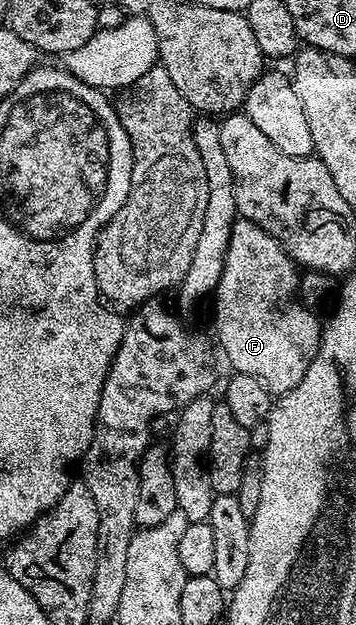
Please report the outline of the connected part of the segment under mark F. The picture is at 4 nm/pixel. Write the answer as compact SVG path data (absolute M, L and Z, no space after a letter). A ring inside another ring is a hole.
M238 219L231 227L231 243L227 243L227 259L223 267L223 275L217 284L217 292L213 305L213 325L217 328L217 341L221 344L221 349L225 352L225 357L229 360L230 370L233 373L242 373L243 375L251 375L251 379L259 379L259 383L263 383L263 387L267 387L270 395L280 395L291 391L299 383L299 379L303 379L303 375L307 373L307 367L311 363L311 359L315 359L315 355L319 351L319 343L321 342L322 322L317 322L318 314L314 310L304 305L298 296L299 273L293 264L293 260L285 254L283 247L271 235L267 235L267 231L263 231L263 227L259 227L255 223Z

